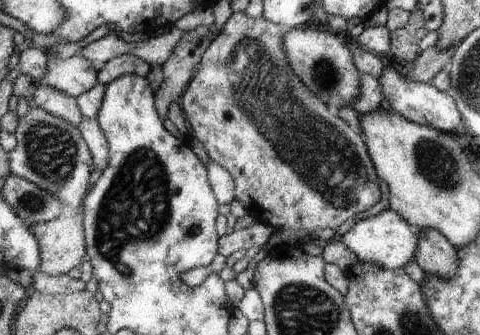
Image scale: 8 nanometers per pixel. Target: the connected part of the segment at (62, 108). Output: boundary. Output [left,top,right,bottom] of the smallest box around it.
[31,85,84,126]

